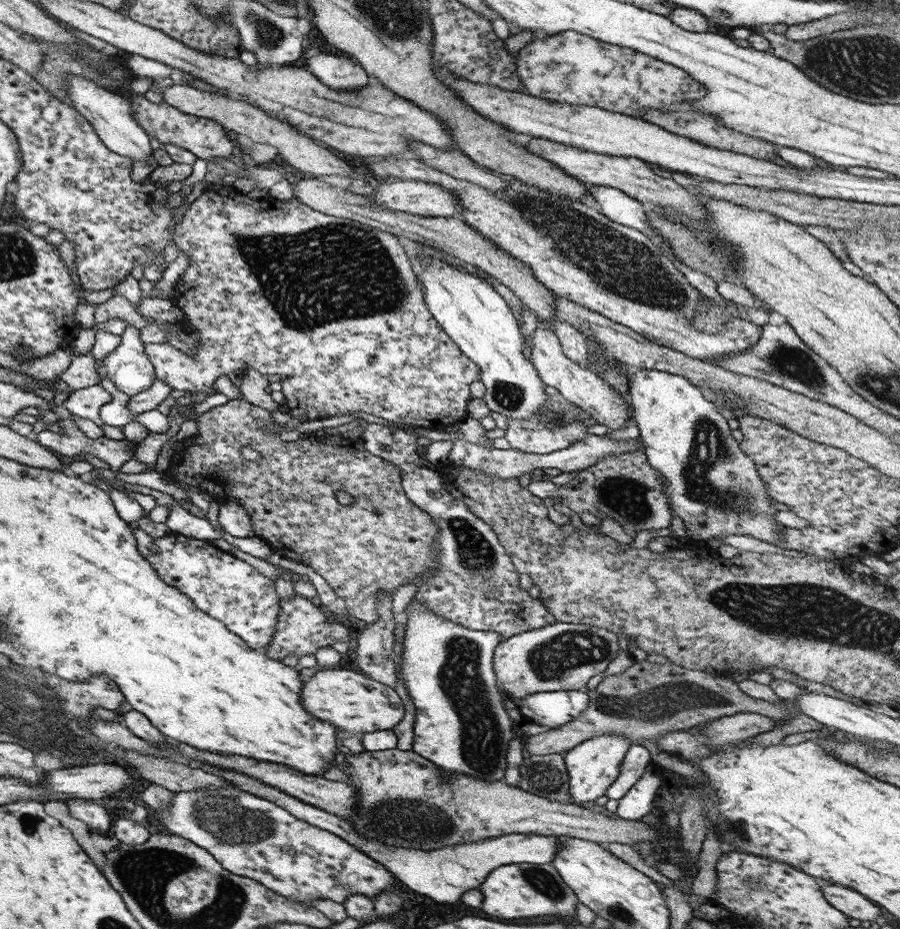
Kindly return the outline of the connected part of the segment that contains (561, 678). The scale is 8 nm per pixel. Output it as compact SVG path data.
M555 621L541 628L526 630L502 640L493 651L492 670L500 690L515 698L525 698L527 694L550 693L559 690L584 690L587 681L599 672L603 673L607 665L617 656L616 634L604 628Z

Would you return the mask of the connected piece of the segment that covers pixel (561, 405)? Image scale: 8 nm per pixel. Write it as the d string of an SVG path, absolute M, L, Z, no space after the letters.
M548 397L542 403L542 410L532 414L530 418L511 418L507 420L504 438L511 449L521 450L531 454L549 454L573 444L576 440L585 438L585 427L595 422L577 405L567 402L563 397Z

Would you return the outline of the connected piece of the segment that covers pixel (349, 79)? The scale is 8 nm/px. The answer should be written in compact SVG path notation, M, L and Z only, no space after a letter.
M332 51L329 54L327 52L315 52L313 56L305 59L304 68L314 74L324 85L336 91L339 89L355 90L371 81L371 78L354 60L337 51Z

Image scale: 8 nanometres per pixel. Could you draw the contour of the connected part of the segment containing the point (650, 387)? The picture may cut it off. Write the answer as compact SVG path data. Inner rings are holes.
M640 369L628 376L627 403L647 462L657 470L657 474L661 474L668 494L669 510L672 516L682 520L687 539L705 541L727 534L746 534L773 545L780 541L780 530L785 526L773 521L776 510L770 507L772 498L767 496L765 483L759 479L754 462L742 453L738 442L729 433L726 418L700 389L676 374Z

